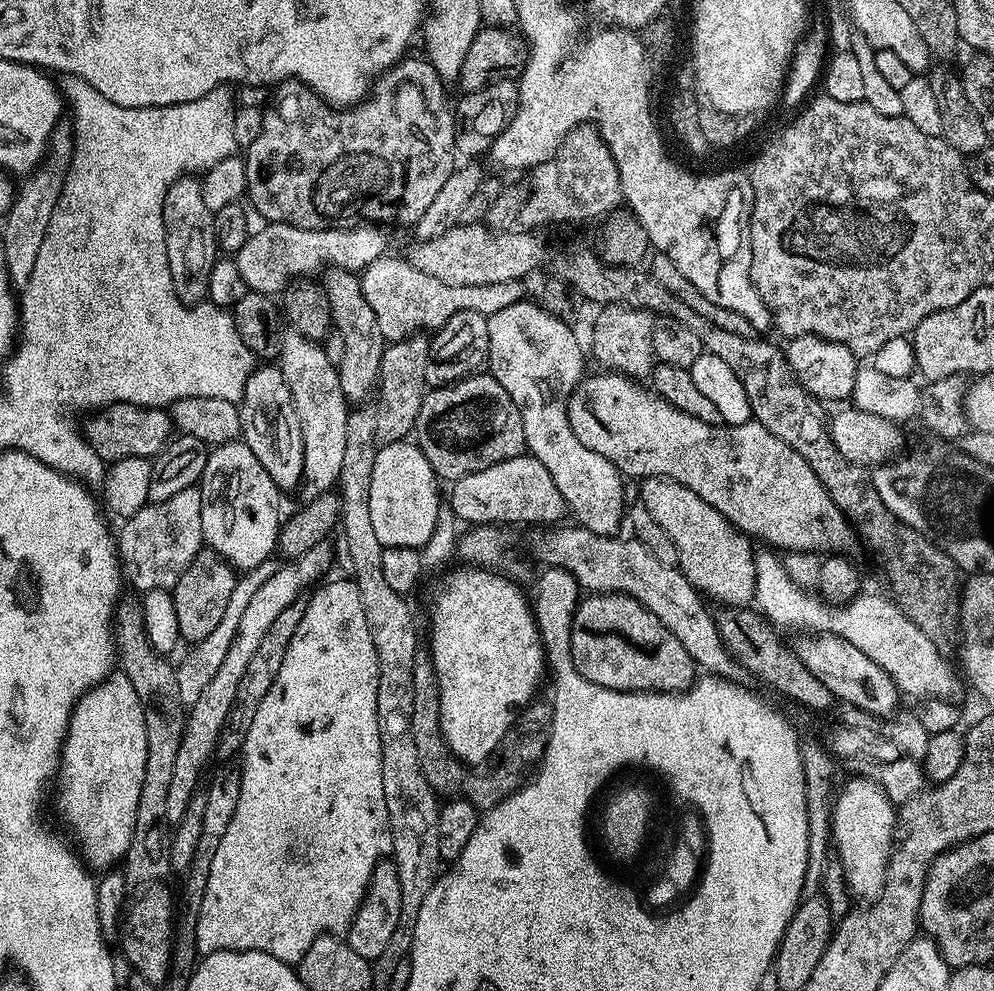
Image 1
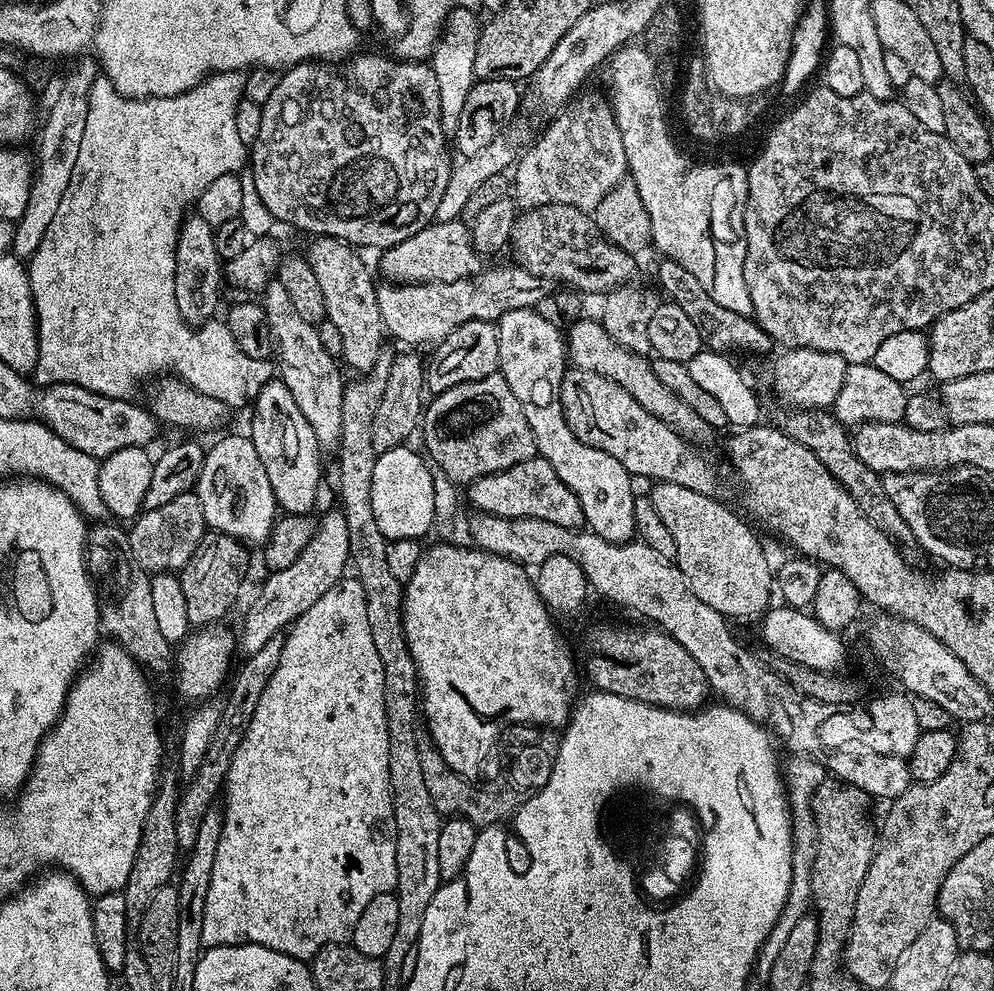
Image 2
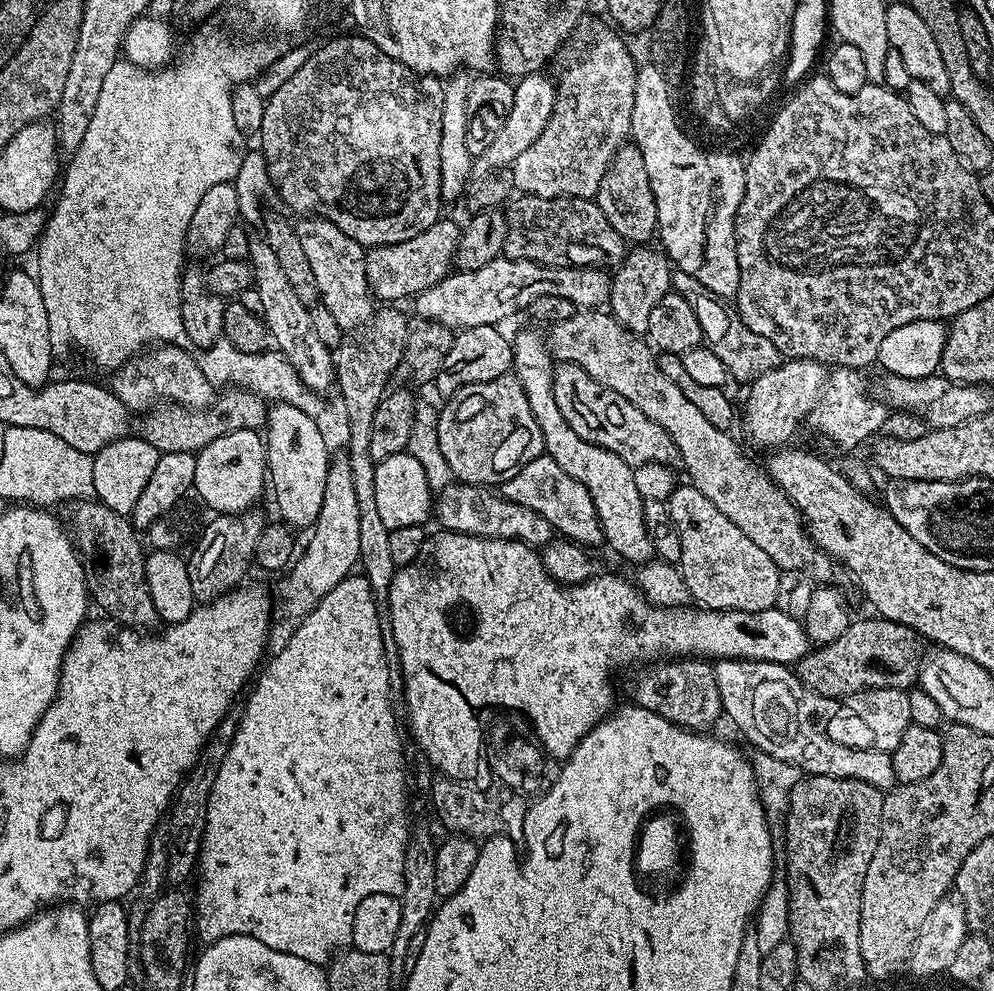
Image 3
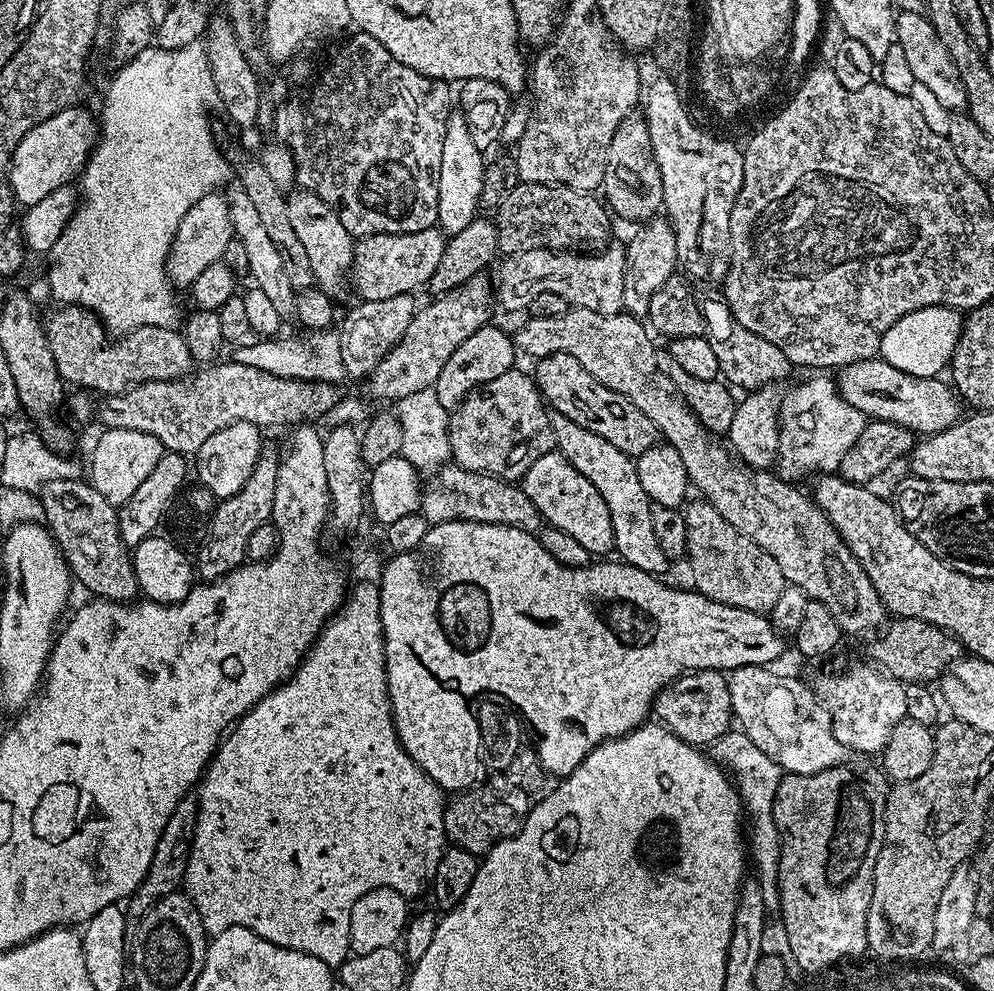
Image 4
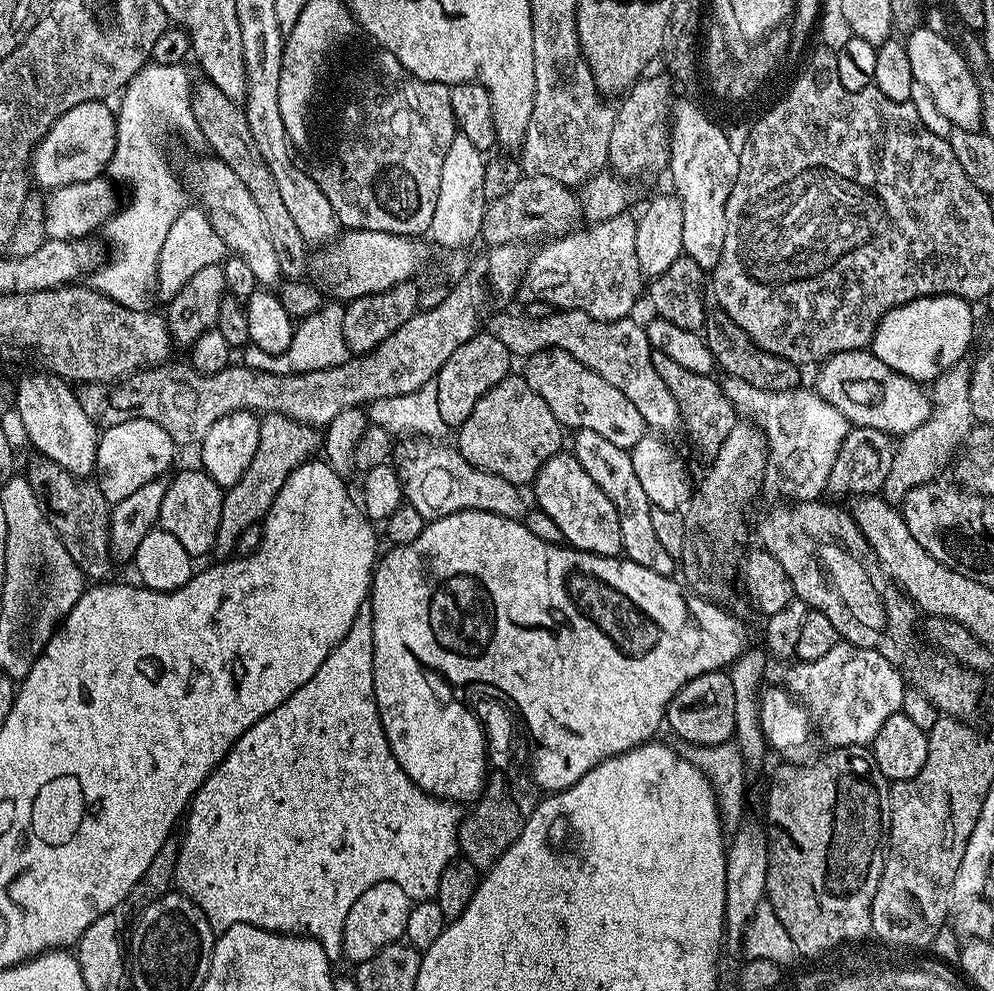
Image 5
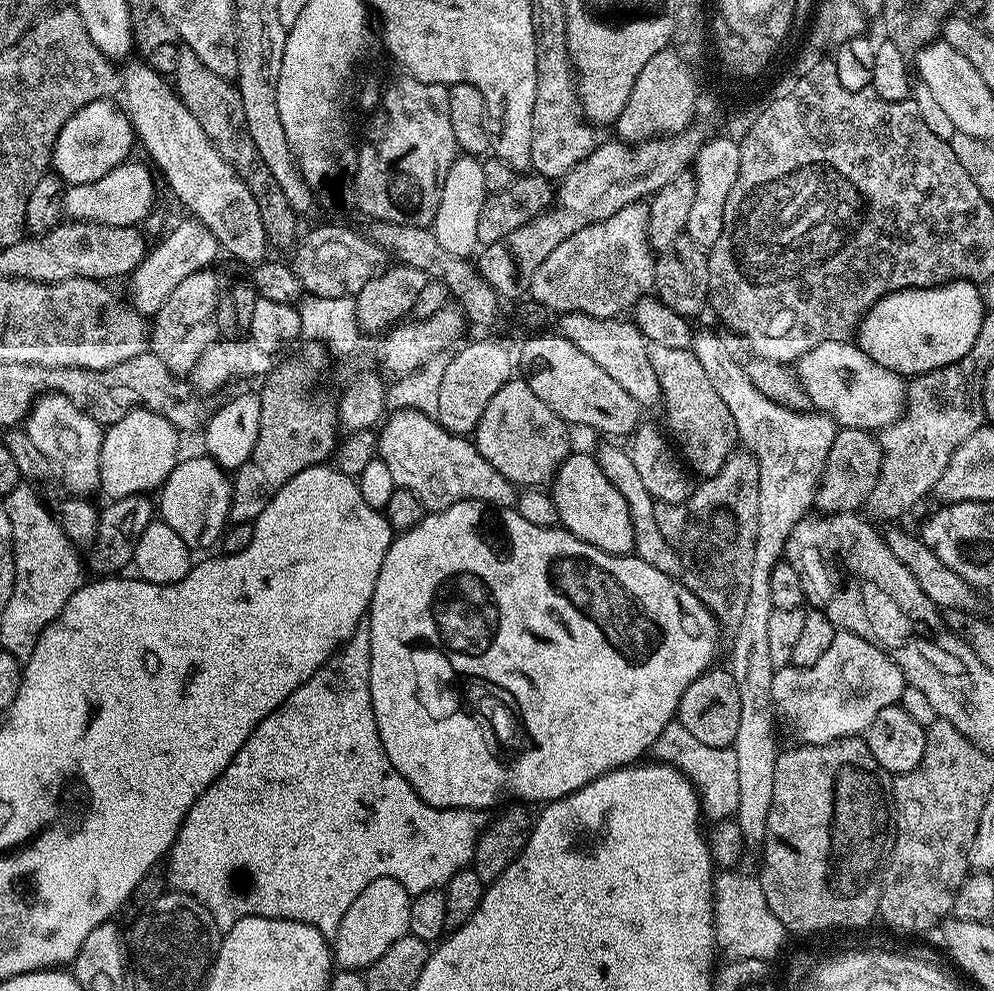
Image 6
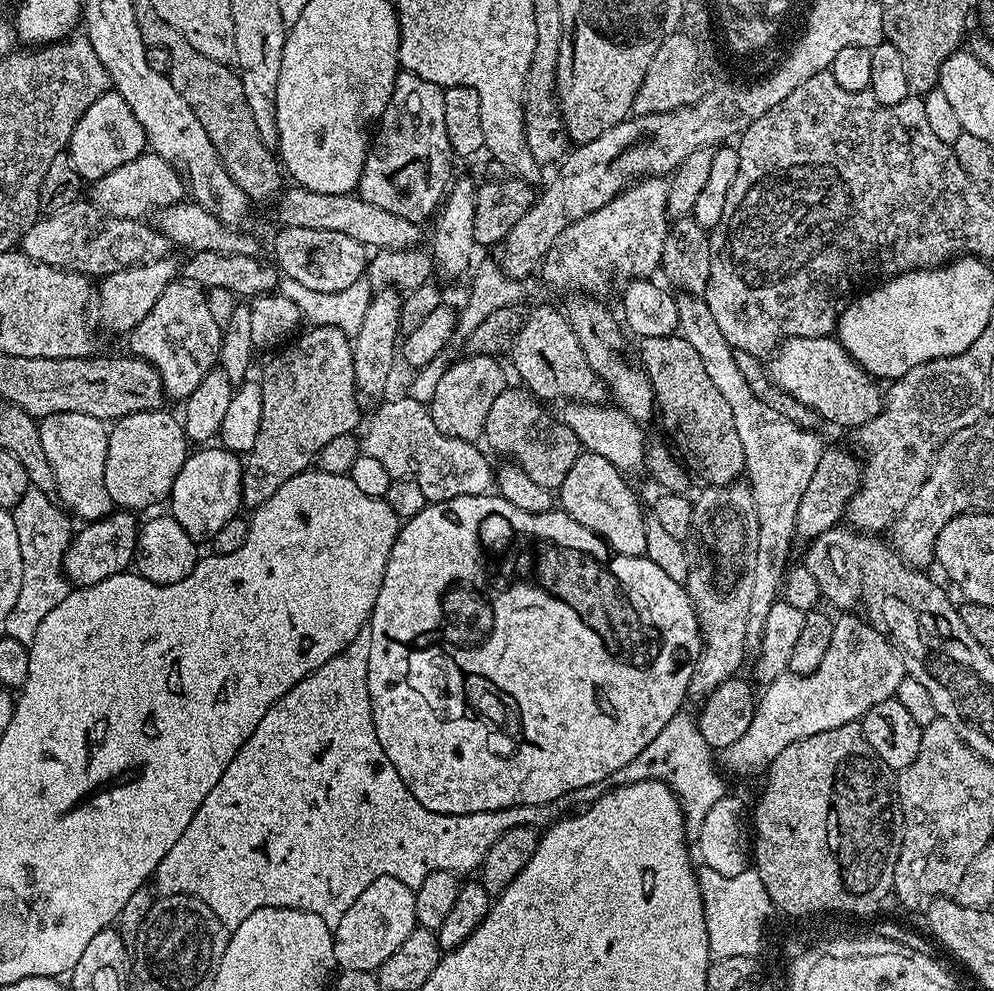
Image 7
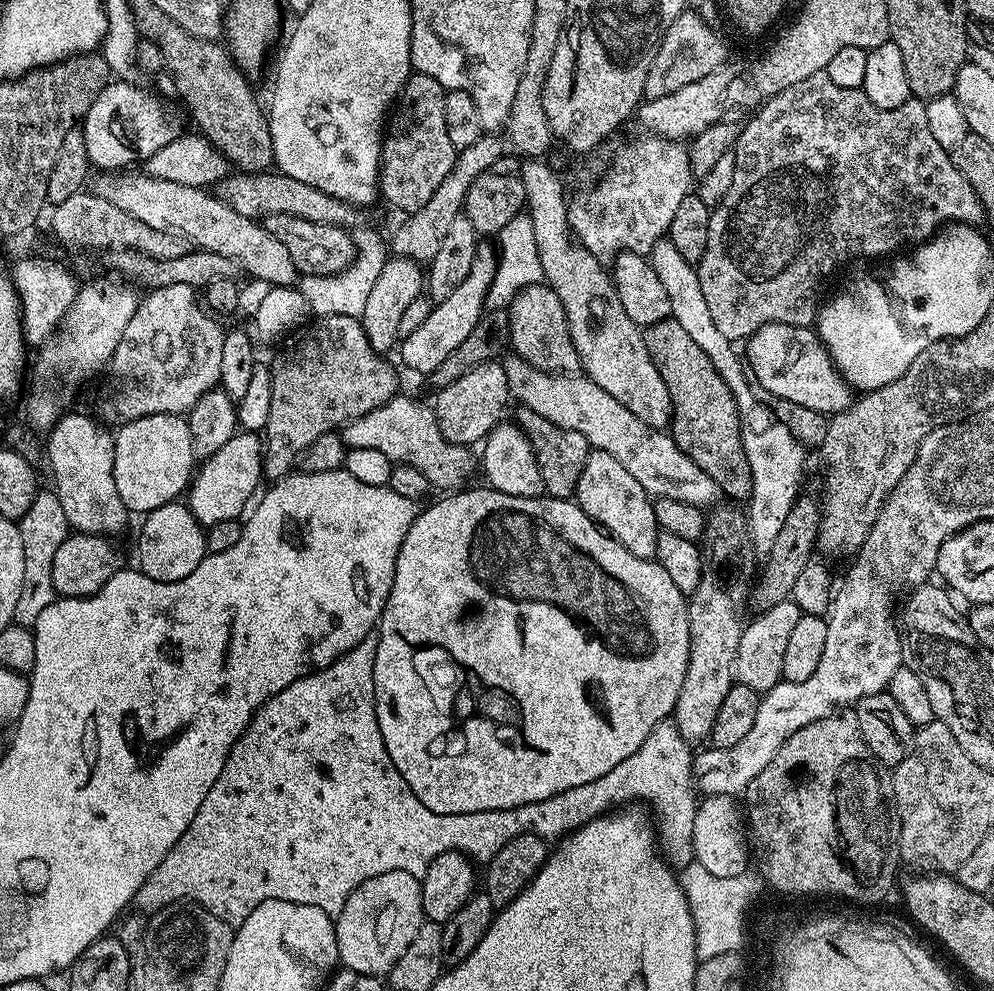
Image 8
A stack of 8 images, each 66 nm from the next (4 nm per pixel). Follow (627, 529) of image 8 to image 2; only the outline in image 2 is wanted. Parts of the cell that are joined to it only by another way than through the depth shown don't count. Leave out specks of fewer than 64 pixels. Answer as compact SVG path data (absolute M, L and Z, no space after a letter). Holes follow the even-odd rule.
M539 454L526 462L518 462L518 466L510 466L510 470L495 472L473 480L467 485L468 500L478 512L489 512L495 516L506 518L542 518L546 522L554 522L557 526L583 529L584 514L574 490L554 474L554 466L546 462Z

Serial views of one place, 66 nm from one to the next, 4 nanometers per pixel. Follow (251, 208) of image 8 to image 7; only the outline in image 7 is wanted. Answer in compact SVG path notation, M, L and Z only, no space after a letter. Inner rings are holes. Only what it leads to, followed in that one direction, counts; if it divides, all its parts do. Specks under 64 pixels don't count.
M294 184L280 194L277 199L278 224L283 227L310 230L331 230L334 233L349 235L354 241L364 247L376 250L398 249L407 251L417 247L422 238L421 225L408 219L390 214L388 210L366 202L358 194L320 194L317 191L306 190L305 187Z

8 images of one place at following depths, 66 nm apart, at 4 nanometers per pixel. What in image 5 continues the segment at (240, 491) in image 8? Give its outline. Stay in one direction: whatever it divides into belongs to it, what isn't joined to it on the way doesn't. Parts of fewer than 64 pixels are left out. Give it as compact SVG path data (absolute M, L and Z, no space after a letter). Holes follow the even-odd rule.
M203 469L184 470L169 479L159 511L159 529L175 536L193 558L199 558L208 552L210 554L216 545L223 501L223 489Z

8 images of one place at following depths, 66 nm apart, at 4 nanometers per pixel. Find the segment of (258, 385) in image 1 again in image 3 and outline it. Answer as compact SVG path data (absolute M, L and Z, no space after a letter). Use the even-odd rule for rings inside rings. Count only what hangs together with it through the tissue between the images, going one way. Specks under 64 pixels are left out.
M281 402L273 403L271 407L269 407L268 419L266 421L266 472L270 477L270 492L276 495L276 504L280 507L279 519L296 530L299 530L299 528L304 528L303 530L311 529L318 518L318 510L322 510L322 494L326 490L326 470L328 469L328 462L330 459L328 444L324 439L326 439L325 433L320 432L315 422L308 419L306 413L303 413L302 410L298 410L298 407Z

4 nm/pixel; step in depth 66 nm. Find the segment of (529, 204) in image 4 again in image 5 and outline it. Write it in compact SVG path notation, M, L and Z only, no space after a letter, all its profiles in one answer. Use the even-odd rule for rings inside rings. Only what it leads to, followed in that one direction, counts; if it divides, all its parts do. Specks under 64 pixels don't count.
M524 174L508 193L502 194L502 198L487 205L480 236L488 246L533 242L532 240L538 239L539 236L564 237L572 232L581 220L580 197L569 185L554 182L554 178Z

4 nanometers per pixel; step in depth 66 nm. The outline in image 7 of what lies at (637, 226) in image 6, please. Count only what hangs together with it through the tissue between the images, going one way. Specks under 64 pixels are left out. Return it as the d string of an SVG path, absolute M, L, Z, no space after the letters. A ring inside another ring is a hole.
M658 176L637 179L629 183L601 210L571 223L559 235L552 250L543 257L542 276L556 290L578 290L580 292L577 293L594 298L608 298L604 296L614 291L623 291L630 281L653 275L652 272L661 267L662 247L665 245L669 223L668 188L665 181Z

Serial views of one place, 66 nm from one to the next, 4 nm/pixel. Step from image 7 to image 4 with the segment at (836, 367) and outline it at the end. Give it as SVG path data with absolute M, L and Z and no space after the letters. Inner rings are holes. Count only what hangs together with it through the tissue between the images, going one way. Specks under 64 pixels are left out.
M883 358L848 364L838 372L840 396L869 421L885 420L906 426L911 432L927 438L935 432L960 423L962 401L953 385L931 376L911 376Z

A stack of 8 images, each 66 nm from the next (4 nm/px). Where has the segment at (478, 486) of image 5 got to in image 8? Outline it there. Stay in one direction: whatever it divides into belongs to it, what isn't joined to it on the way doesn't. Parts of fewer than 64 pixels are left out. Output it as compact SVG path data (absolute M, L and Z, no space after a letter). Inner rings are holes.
M397 394L390 402L370 410L370 414L362 414L339 429L345 449L378 450L386 454L393 462L409 464L414 470L422 470L429 485L433 489L460 490L469 483L472 471L477 471L478 460L472 457L471 447L455 444L442 438L442 430L438 430L436 413L431 407L419 404L408 396Z

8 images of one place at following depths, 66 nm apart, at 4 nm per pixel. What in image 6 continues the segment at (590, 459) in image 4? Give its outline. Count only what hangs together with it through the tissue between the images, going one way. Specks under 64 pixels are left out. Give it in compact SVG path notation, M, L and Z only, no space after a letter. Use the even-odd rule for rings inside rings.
M604 442L600 449L594 452L598 466L602 466L602 474L606 474L606 478L610 478L610 482L618 490L618 494L622 494L622 498L626 498L626 506L630 510L630 518L632 519L632 529L634 530L634 552L640 559L650 562L650 566L654 566L658 570L662 570L662 574L667 576L679 577L680 570L680 554L670 541L664 537L664 532L660 529L660 524L656 521L657 501L654 500L646 490L645 483L642 482L641 475L638 474L637 467L632 461L631 451L627 447L619 448L619 443Z

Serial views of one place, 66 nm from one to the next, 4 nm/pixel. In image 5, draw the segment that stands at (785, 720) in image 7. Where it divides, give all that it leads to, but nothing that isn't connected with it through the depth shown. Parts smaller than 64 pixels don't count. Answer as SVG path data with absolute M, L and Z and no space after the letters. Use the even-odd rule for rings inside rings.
M837 642L834 650L817 660L805 660L791 665L783 683L812 717L819 735L832 748L849 748L855 744L871 745L882 730L882 722L900 711L906 687L899 668L873 648Z

